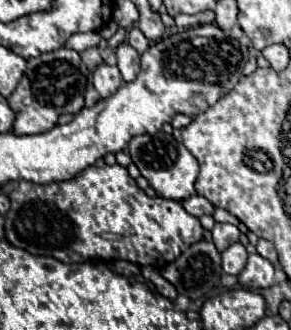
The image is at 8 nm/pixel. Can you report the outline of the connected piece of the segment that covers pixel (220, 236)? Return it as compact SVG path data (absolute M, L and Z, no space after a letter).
M216 223L212 229L212 237L214 237L216 249L224 251L226 247L230 247L232 243L236 243L240 239L240 231L232 223Z

